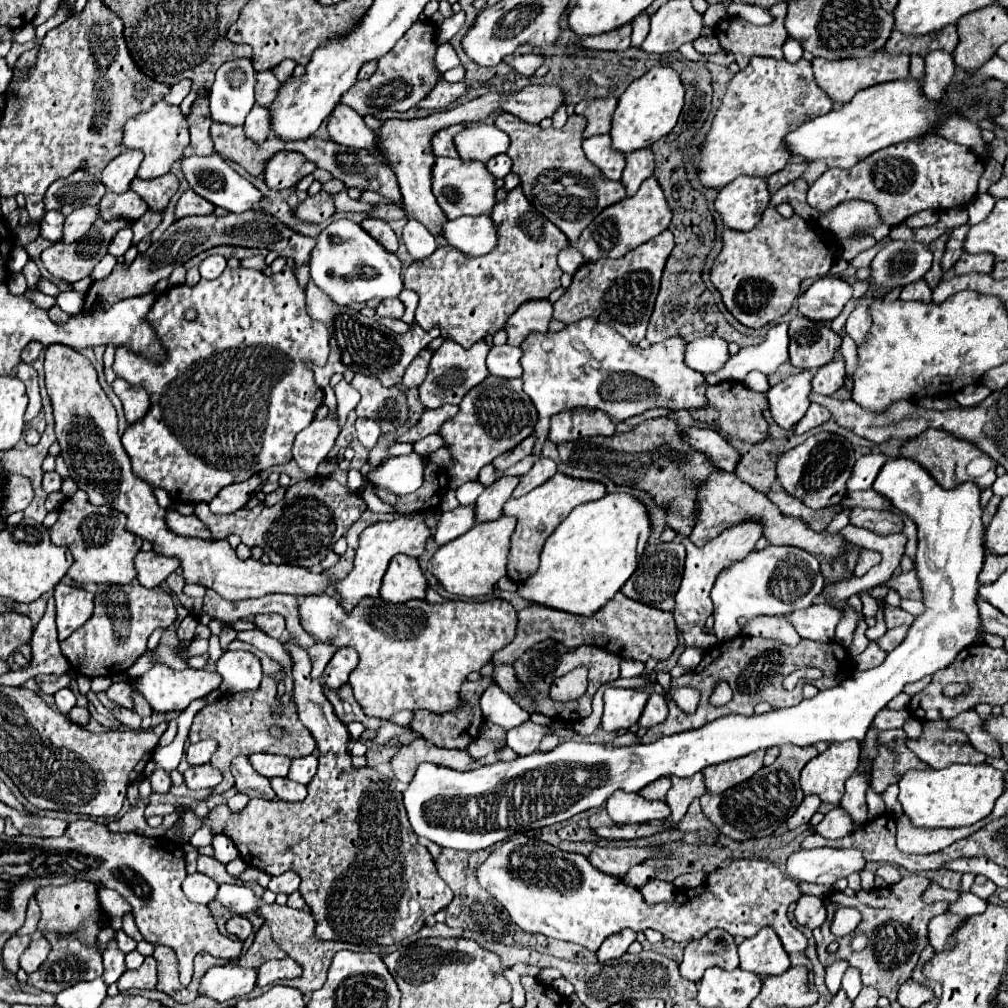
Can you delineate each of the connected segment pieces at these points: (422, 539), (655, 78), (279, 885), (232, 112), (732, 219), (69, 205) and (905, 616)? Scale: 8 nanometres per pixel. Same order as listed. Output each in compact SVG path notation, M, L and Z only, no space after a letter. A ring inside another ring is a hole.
M415 511L415 513L407 513L407 515L401 515L393 521L379 521L379 523L373 523L369 525L361 535L359 535L359 549L357 549L357 555L355 555L355 567L353 571L335 583L337 591L341 593L341 603L345 609L351 609L353 605L357 605L359 599L371 595L371 597L377 597L379 595L379 589L381 589L381 581L383 581L383 575L387 571L387 565L389 561L397 555L397 553L405 553L405 555L411 555L411 557L419 557L425 549L425 543L427 539L433 535L431 527L427 525L427 519L423 513Z
M667 65L651 67L643 77L637 79L637 83L631 83L619 97L619 105L613 115L613 127L609 131L613 147L623 153L651 147L657 139L661 139L675 127L683 103L685 103L685 87L677 71Z
M289 869L283 875L272 876L267 888L276 894L287 893L289 895L289 893L299 889L299 883L301 883L301 877Z
M249 57L227 61L217 69L215 83L211 87L211 119L213 121L229 123L229 125L243 125L247 113L255 105L255 83L257 83L255 75L257 71ZM233 67L241 67L247 75L243 85L239 87L233 87L227 81L227 73Z
M741 175L719 191L715 209L721 213L725 227L749 231L761 221L763 211L769 207L769 199L767 179Z
M77 169L69 177L61 177L49 185L45 193L45 209L63 211L63 215L69 215L79 207L99 205L103 195L105 185L101 179L85 169Z
M887 603L883 609L883 615L885 615L885 623L887 623L889 629L893 629L893 627L897 627L897 625L909 625L909 623L913 623L913 619L915 619L911 613L903 611L901 607L891 607L891 605Z

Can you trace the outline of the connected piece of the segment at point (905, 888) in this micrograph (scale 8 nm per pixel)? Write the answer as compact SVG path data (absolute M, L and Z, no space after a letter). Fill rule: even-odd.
M911 875L911 877L901 879L897 885L891 885L887 889L887 905L881 907L881 909L873 909L873 907L861 903L855 895L847 897L841 891L833 891L835 895L827 895L823 899L823 903L827 907L827 921L819 929L813 931L815 945L817 945L817 955L819 955L821 963L827 967L829 963L833 963L837 959L847 959L851 967L861 969L863 985L875 987L879 991L879 995L885 995L885 997L889 997L889 1001L895 1001L899 987L911 977L911 971L913 971L913 967L915 967L915 963L919 959L919 953L923 951L923 947L927 943L927 923L933 917L937 917L937 915L947 911L947 903L945 901L933 903L933 905L925 905L921 901L921 893L925 889L923 885L929 885L929 881L925 877L921 877L921 875ZM841 907L853 907L853 909L857 909L863 915L863 919L857 925L857 929L853 931L853 935L859 933L859 931L869 935L871 943L869 943L869 947L865 951L857 953L857 951L853 951L849 947L851 935L849 937L841 937L841 945L839 945L839 949L835 953L827 951L829 943L837 941L837 937L831 933L831 919L835 917L835 911L841 909ZM889 925L895 927L895 929L889 929Z

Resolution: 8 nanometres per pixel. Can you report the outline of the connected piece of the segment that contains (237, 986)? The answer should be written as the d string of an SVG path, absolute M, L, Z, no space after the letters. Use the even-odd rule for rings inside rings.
M235 961L227 965L217 965L205 973L201 979L199 993L215 1001L227 1001L233 997L243 997L257 985L257 971L249 967L239 967Z

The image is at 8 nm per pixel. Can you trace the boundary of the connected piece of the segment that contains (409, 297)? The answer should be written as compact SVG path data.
M403 289L401 295L399 295L399 299L405 303L405 315L403 315L403 321L411 325L413 319L415 319L415 309L417 309L417 303L419 303L419 295L417 295L415 291Z

